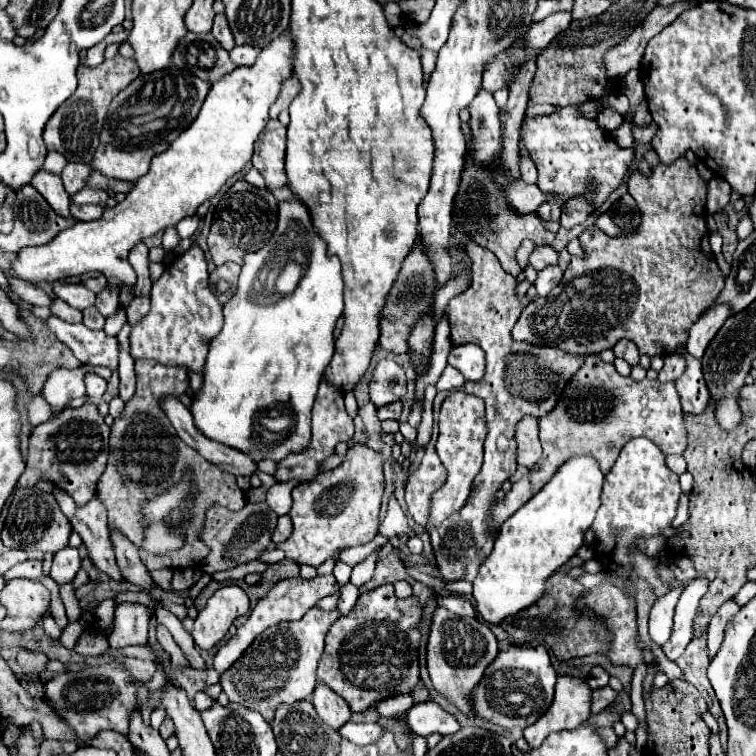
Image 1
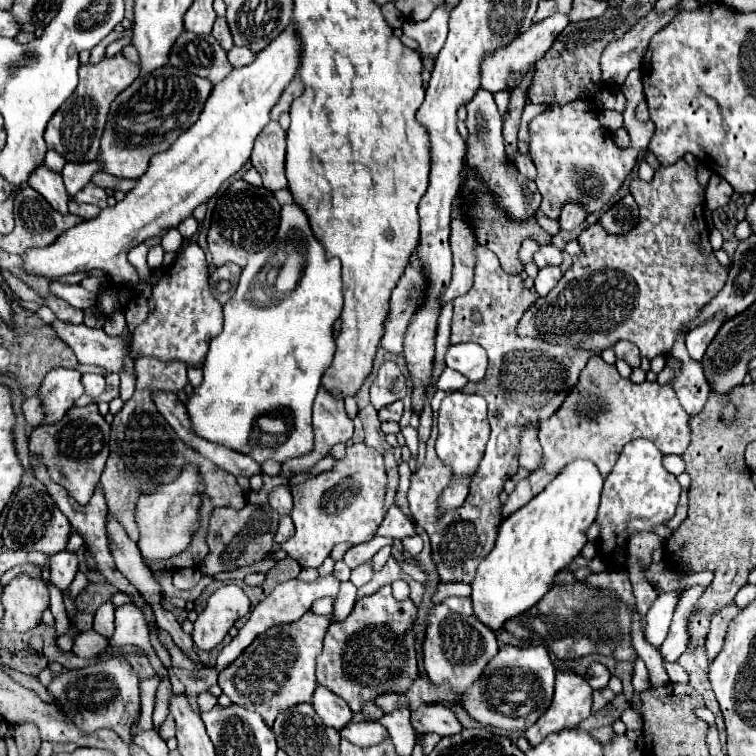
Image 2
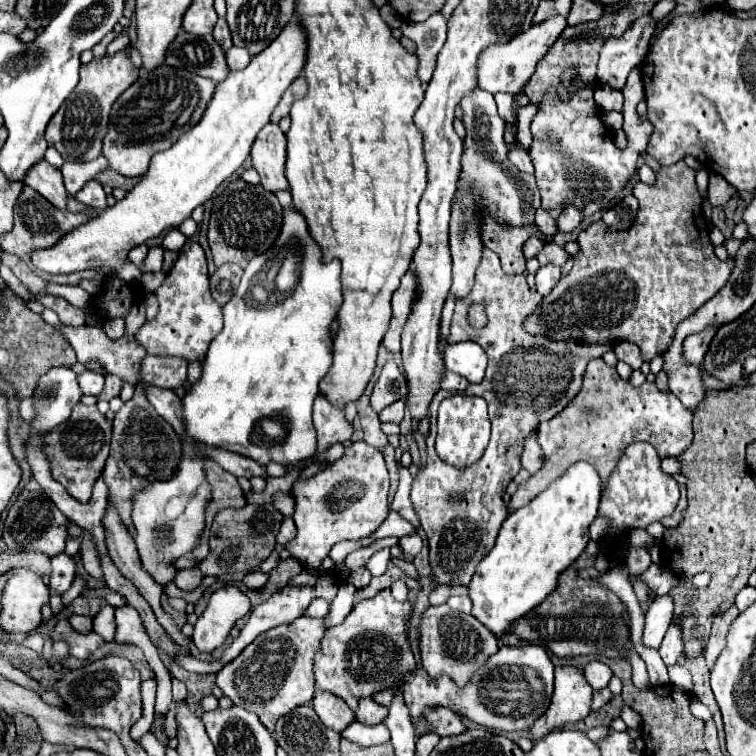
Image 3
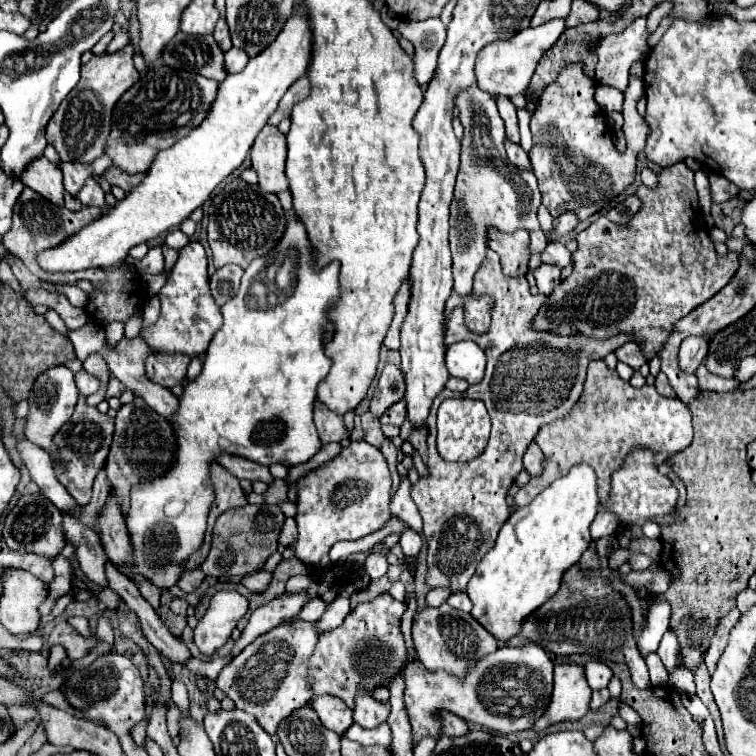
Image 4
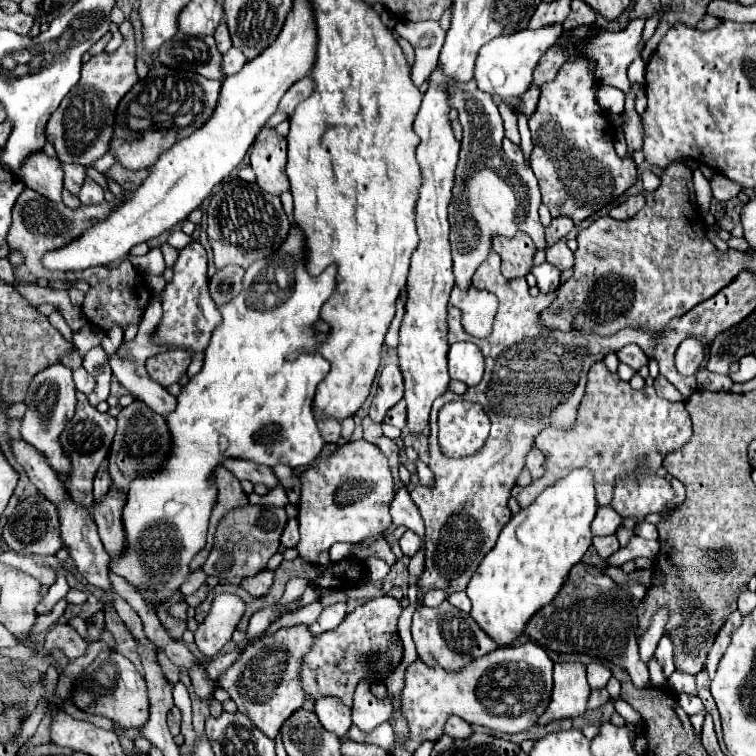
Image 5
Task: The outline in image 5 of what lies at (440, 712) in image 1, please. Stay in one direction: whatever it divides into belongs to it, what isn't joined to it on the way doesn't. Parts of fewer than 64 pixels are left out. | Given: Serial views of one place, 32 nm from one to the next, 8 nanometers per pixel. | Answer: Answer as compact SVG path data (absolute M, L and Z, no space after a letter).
M450 716L444 726L444 734L452 736L452 738L468 738L472 734L472 728L468 722L460 720L458 716Z

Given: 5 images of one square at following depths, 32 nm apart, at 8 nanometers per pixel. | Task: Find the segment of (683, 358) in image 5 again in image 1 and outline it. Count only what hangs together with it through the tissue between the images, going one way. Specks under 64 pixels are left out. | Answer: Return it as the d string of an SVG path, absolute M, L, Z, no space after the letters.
M714 306L710 308L704 316L698 318L696 324L692 324L692 328L688 330L688 342L686 342L686 350L694 356L694 358L702 358L706 346L710 344L710 340L716 336L716 332L720 330L720 326L726 322L726 318L730 318L730 308L728 306Z

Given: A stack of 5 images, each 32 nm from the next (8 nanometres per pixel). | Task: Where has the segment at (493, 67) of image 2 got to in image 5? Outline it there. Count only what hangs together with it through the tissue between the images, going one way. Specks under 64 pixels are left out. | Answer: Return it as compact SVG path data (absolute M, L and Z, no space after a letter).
M552 24L548 28L538 30L520 30L510 36L500 36L492 42L488 42L484 48L480 48L476 58L476 70L474 78L478 82L478 88L488 94L500 94L506 98L520 96L528 90L532 84L532 70L538 64L540 56L556 44L558 36L562 34L562 24Z

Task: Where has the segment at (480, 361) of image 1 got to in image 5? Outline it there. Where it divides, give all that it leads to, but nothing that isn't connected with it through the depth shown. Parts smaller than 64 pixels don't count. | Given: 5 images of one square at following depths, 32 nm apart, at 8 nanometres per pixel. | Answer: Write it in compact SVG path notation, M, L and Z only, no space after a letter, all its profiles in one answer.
M456 342L448 352L450 378L460 380L466 386L476 386L482 380L484 356L472 342Z

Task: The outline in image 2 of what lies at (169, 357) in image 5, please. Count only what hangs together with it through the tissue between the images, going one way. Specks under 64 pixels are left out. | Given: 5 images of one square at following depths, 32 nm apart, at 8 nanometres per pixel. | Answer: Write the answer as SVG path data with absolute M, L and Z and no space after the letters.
M140 358L136 364L136 392L134 396L124 402L122 410L114 416L112 422L112 438L110 438L110 456L106 462L106 468L102 472L102 484L104 484L104 496L108 510L120 520L120 524L126 528L128 536L132 540L138 540L138 528L134 522L134 508L136 500L140 494L152 492L158 484L168 484L170 478L178 478L182 472L184 462L194 462L200 466L200 476L206 484L206 494L204 502L218 502L220 506L230 506L230 508L244 508L246 498L242 488L238 486L236 478L228 474L222 468L216 468L214 462L206 460L204 456L196 454L196 450L188 448L176 432L170 428L170 424L156 412L156 406L150 400L152 390L166 390L166 392L178 392L188 384L186 378L186 364L184 362L162 362L158 358Z

